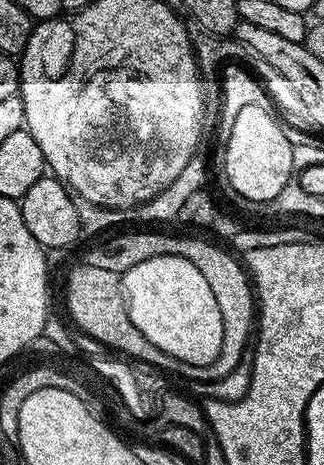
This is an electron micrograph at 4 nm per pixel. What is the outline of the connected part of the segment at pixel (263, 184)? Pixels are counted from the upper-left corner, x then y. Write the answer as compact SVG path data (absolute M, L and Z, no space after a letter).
M258 105L244 106L234 121L233 128L226 132L228 145L224 148L224 172L228 175L228 184L244 200L253 200L256 204L267 205L275 196L282 195L290 184L290 170L293 166L293 141L288 141L284 128L271 116L269 109Z

